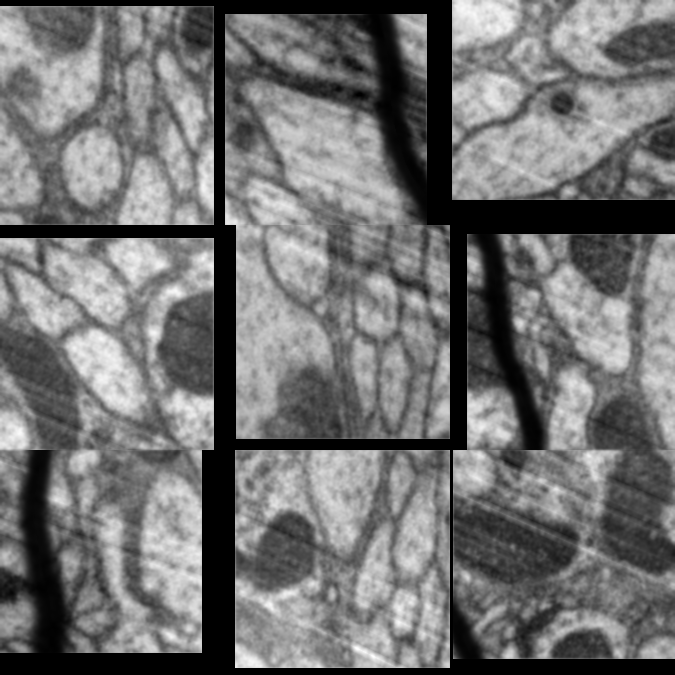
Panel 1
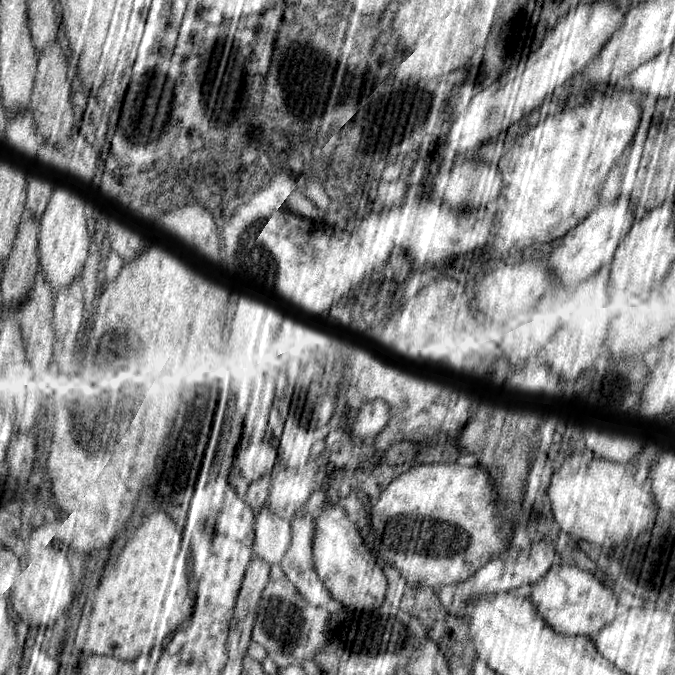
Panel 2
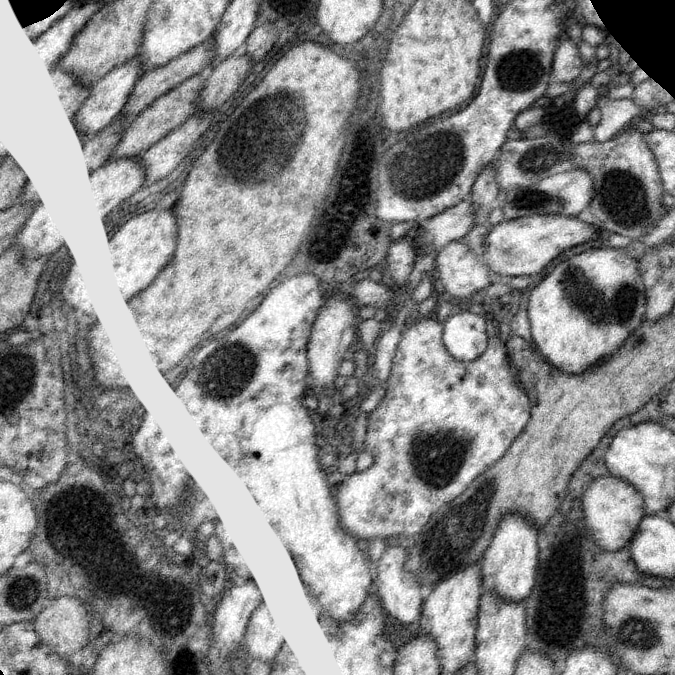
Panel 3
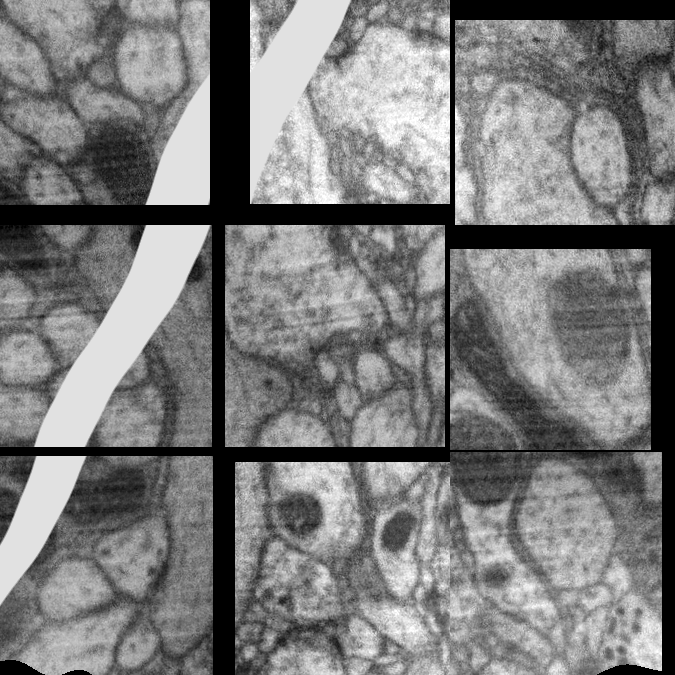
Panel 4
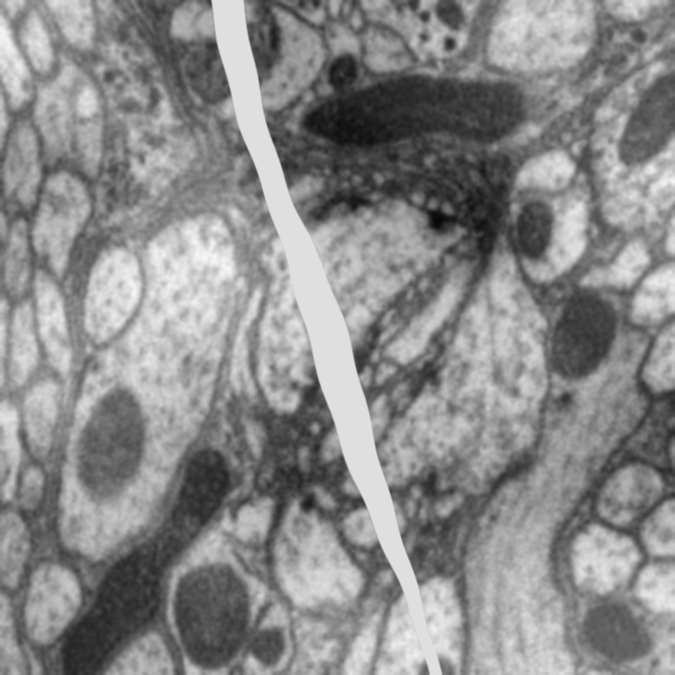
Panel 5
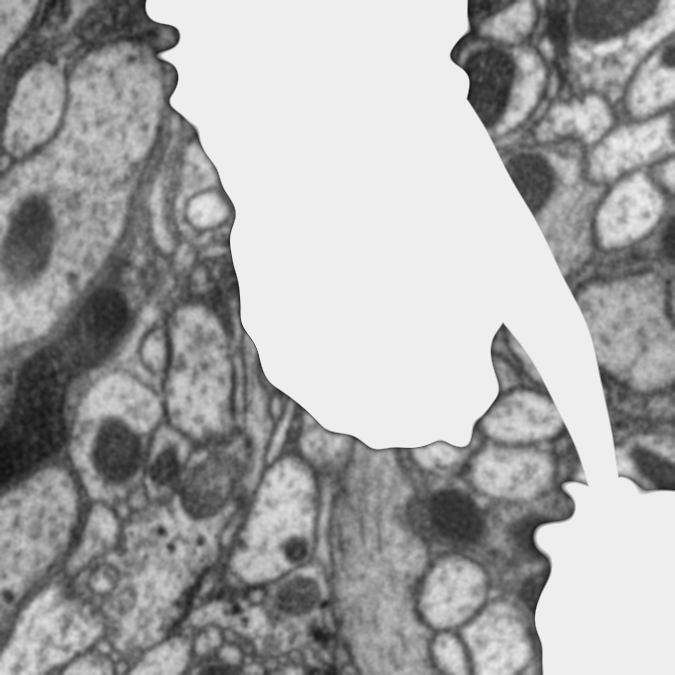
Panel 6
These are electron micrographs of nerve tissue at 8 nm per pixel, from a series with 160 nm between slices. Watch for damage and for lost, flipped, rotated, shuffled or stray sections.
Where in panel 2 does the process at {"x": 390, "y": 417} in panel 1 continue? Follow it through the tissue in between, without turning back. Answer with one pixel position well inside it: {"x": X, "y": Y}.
{"x": 37, "y": 312}

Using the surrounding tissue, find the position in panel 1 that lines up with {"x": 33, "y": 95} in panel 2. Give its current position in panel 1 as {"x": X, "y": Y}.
{"x": 400, "y": 528}

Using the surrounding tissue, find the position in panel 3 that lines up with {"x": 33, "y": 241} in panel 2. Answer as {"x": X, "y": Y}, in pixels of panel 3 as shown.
{"x": 114, "y": 143}

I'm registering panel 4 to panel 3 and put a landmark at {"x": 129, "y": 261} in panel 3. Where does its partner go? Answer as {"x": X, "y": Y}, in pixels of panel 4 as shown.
{"x": 598, "y": 163}

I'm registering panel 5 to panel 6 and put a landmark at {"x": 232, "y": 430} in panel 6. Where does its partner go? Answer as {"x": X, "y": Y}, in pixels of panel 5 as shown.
{"x": 342, "y": 575}

